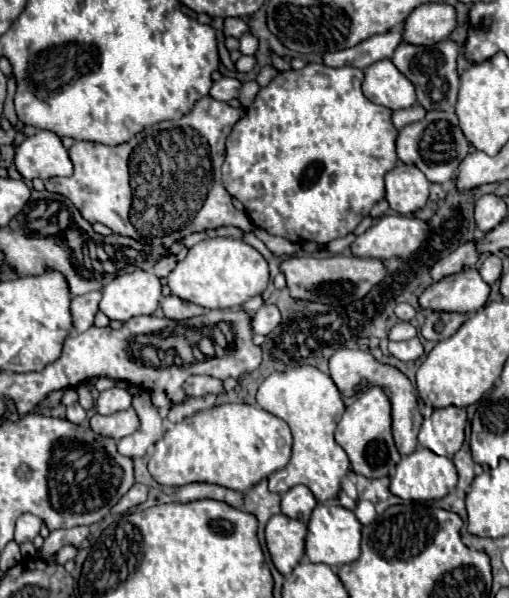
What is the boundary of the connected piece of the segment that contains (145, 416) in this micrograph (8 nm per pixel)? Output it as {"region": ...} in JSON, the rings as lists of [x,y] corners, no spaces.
{"region":[[[148,394],[134,398],[132,408],[138,414],[140,428],[134,434],[118,440],[118,452],[124,456],[130,456],[130,458],[140,458],[164,434],[164,428],[162,428],[162,418],[160,418],[156,406],[150,402]]]}

